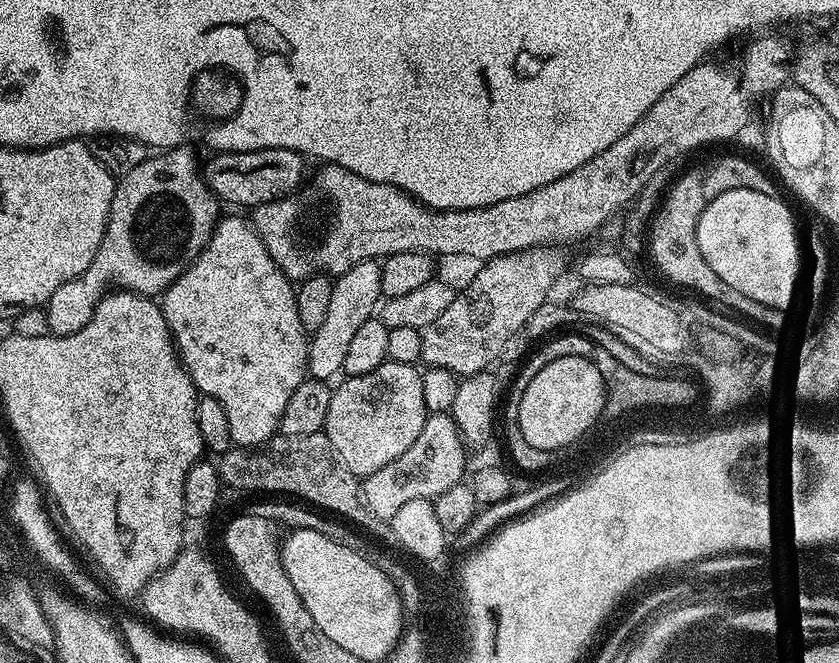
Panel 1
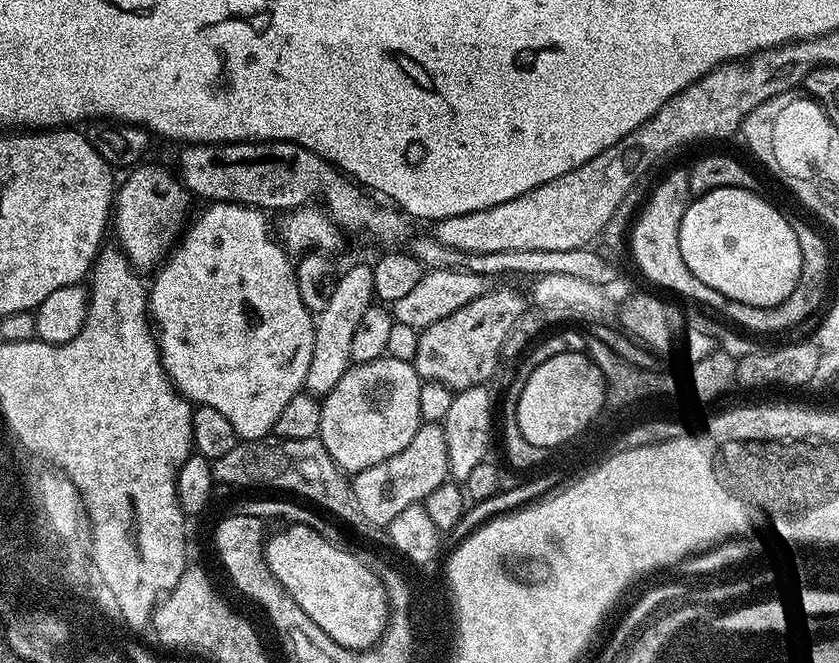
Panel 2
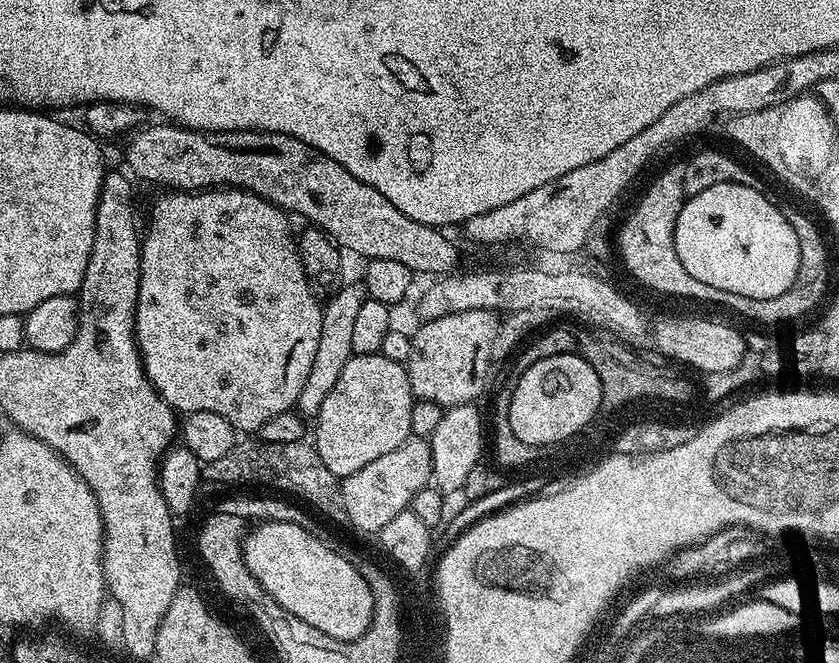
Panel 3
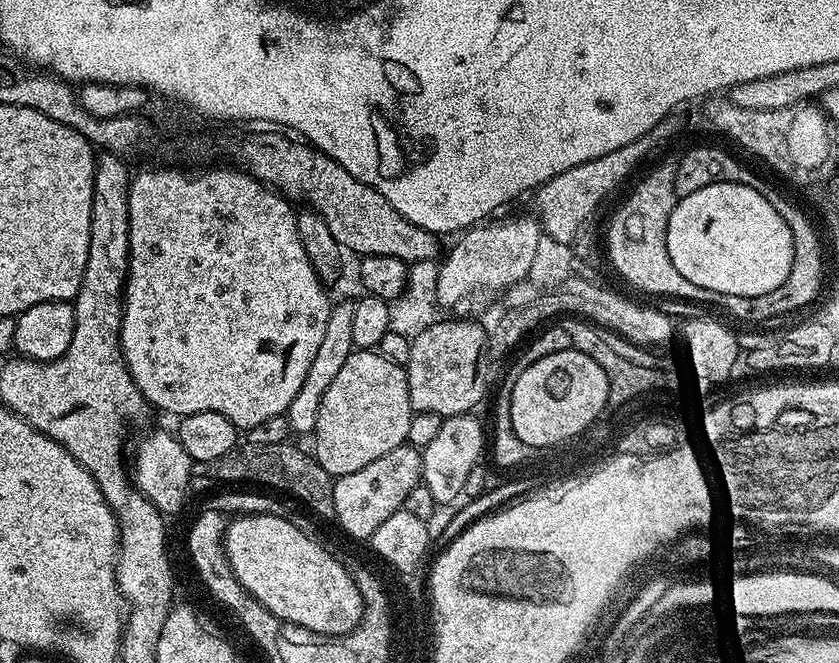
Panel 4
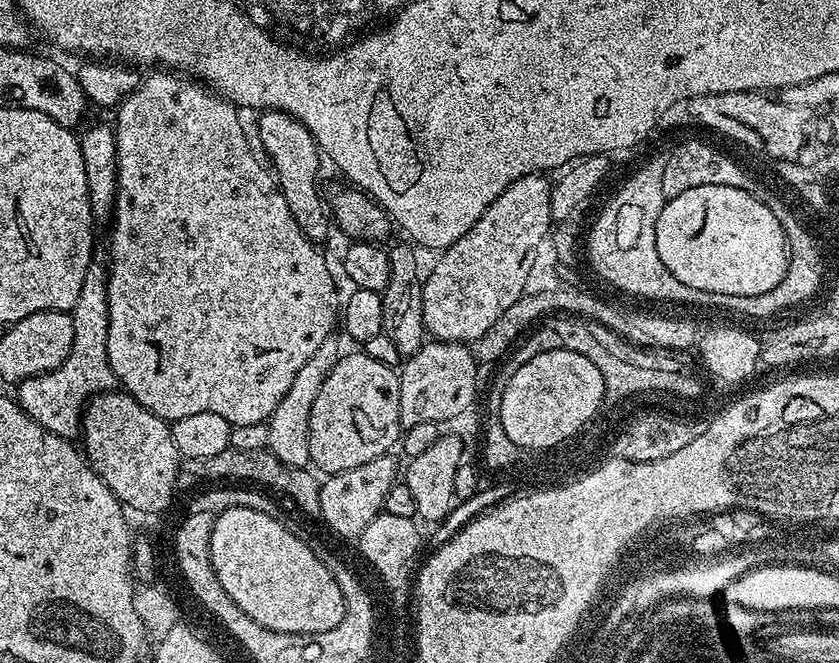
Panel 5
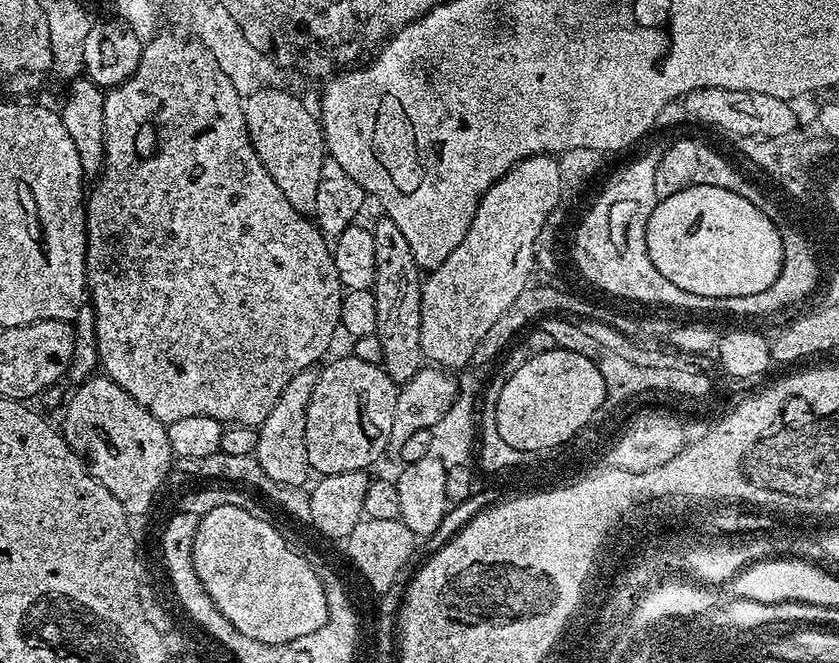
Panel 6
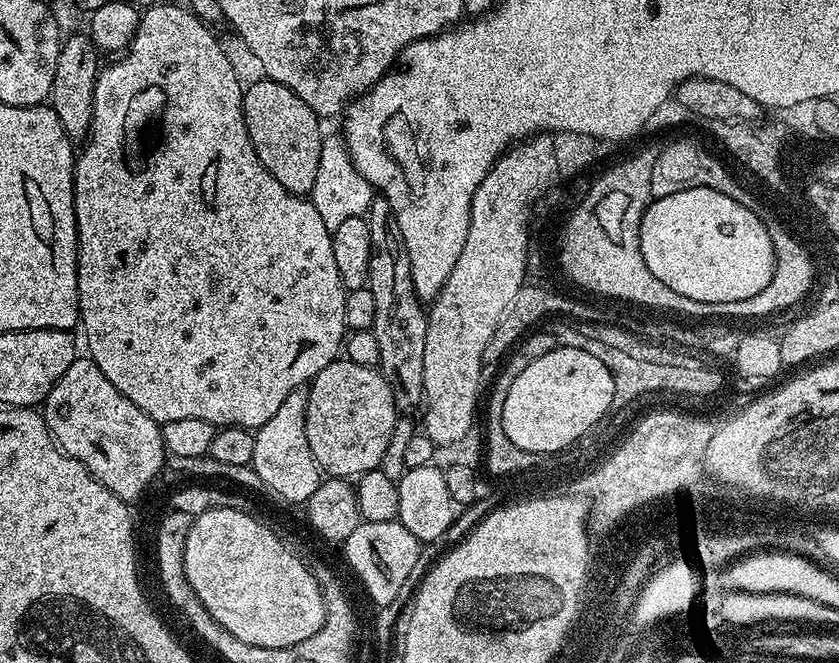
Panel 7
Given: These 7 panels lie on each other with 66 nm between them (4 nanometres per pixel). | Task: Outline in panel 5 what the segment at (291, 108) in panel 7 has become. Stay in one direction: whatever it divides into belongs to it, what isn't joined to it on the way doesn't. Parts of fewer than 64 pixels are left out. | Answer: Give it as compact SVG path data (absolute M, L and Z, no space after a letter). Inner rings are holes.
M264 110L260 116L260 144L264 147L263 155L272 159L271 167L286 198L286 206L290 206L290 214L312 243L320 246L328 236L328 227L334 224L330 215L330 204L320 193L320 160L322 153L316 144L314 134L298 118L285 112Z

